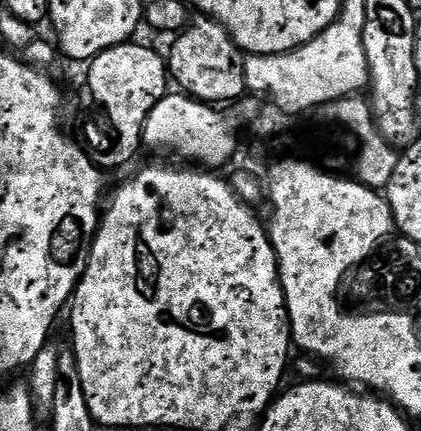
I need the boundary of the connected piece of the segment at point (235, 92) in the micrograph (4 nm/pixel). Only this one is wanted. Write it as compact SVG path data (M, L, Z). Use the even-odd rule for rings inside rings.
M194 16L172 41L173 46L167 52L167 68L180 92L206 103L222 103L246 96L246 54L233 42L229 32L212 17Z

